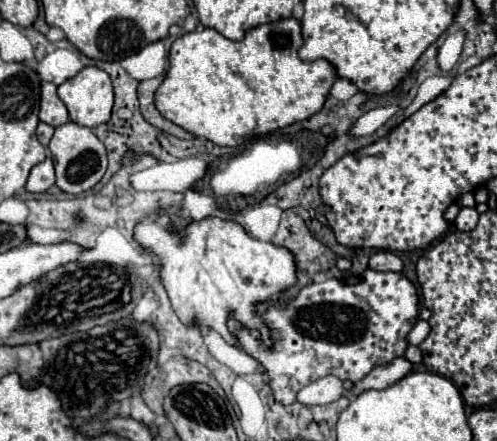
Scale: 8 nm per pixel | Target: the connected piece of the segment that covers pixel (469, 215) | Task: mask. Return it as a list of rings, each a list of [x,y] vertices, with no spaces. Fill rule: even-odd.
[[[460,207],[460,213],[454,219],[458,231],[472,231],[476,223],[478,223],[478,211],[474,207]]]

